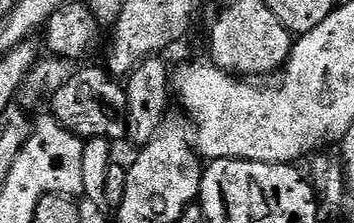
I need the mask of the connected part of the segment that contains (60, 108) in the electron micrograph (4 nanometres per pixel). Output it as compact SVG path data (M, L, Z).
M105 66L82 67L75 70L49 96L49 114L53 115L60 125L76 133L83 141L87 139L125 140L128 135L128 97L126 88Z

